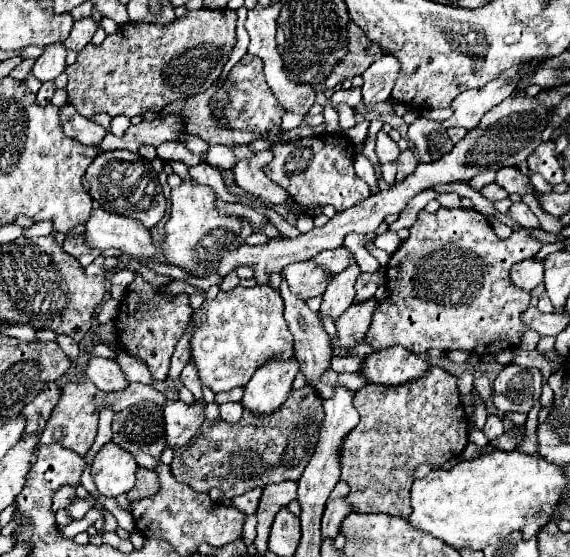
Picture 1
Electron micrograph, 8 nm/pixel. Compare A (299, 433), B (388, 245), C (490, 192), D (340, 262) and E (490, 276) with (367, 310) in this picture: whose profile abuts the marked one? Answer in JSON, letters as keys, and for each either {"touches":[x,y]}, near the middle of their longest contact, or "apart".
{"A":"apart","B":"apart","C":"apart","D":"apart","E":{"touches":[371,319]}}

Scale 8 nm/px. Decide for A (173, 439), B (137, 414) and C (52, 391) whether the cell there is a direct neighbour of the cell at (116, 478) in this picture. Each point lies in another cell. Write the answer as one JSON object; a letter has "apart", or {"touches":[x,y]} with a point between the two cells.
{"A":"apart","B":{"touches":[127,451]},"C":"apart"}

